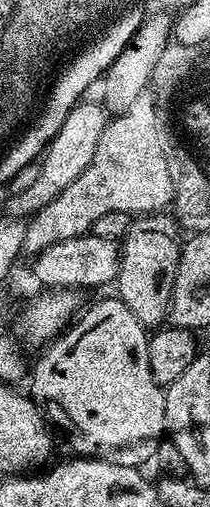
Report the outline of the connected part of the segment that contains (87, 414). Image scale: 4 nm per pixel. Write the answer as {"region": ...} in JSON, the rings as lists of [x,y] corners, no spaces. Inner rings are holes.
{"region":[[[111,296],[94,302],[89,309],[87,306],[56,340],[48,342],[41,352],[45,353],[37,359],[36,365],[34,361],[31,366],[30,393],[37,402],[46,406],[49,418],[69,421],[68,429],[72,434],[68,441],[76,448],[77,454],[98,461],[144,467],[148,460],[151,462],[155,458],[156,449],[166,433],[165,386],[156,382],[154,371],[150,369],[149,330],[134,319],[134,311],[130,311],[119,296]]]}

